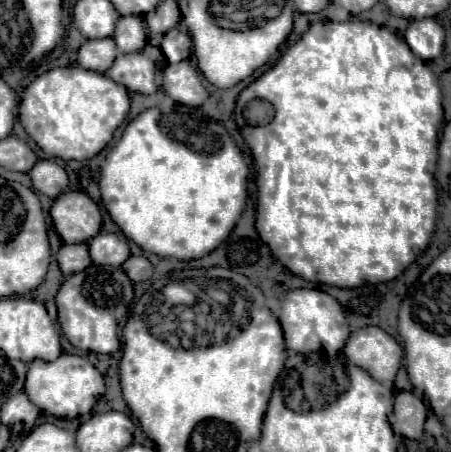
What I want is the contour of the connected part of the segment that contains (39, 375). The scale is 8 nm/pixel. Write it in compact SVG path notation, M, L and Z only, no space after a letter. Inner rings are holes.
M61 354L55 362L43 362L43 360L31 362L25 382L25 394L43 412L57 418L73 420L93 410L95 402L105 394L105 382L99 370L87 358L75 354Z

